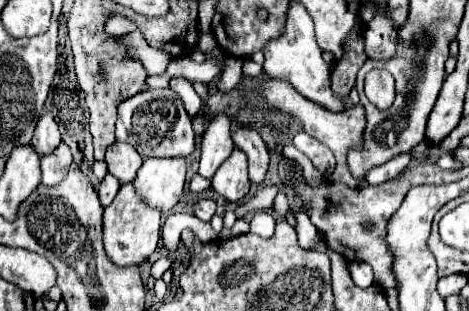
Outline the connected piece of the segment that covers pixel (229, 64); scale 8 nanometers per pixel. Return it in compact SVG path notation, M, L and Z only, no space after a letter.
M230 56L224 63L222 77L218 83L218 91L228 93L238 85L242 78L243 59Z

